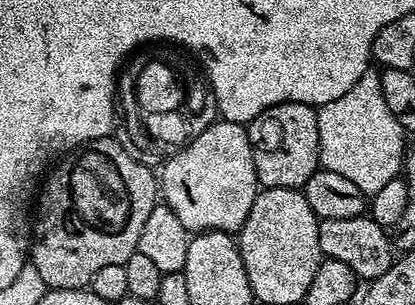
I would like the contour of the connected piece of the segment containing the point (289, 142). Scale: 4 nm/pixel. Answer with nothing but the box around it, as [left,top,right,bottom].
[247,102,321,190]

